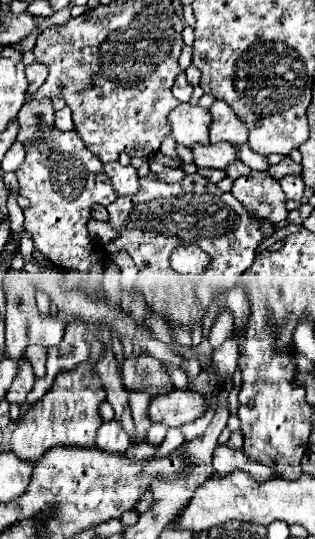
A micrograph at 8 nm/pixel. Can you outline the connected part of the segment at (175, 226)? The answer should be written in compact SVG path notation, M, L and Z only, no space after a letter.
M198 172L186 174L184 180L178 184L164 184L154 174L140 178L140 190L132 196L120 196L116 202L112 202L108 206L108 214L110 214L108 224L118 232L118 238L114 238L106 244L106 252L108 254L128 252L128 256L134 260L138 270L170 268L170 254L178 246L194 244L194 246L200 246L212 258L212 272L216 272L216 270L220 272L222 268L226 268L224 272L240 274L252 266L256 246L266 236L270 236L272 228L274 228L266 220L260 222L260 220L252 218L230 192L220 192L216 184L212 184L210 180L204 180Z

